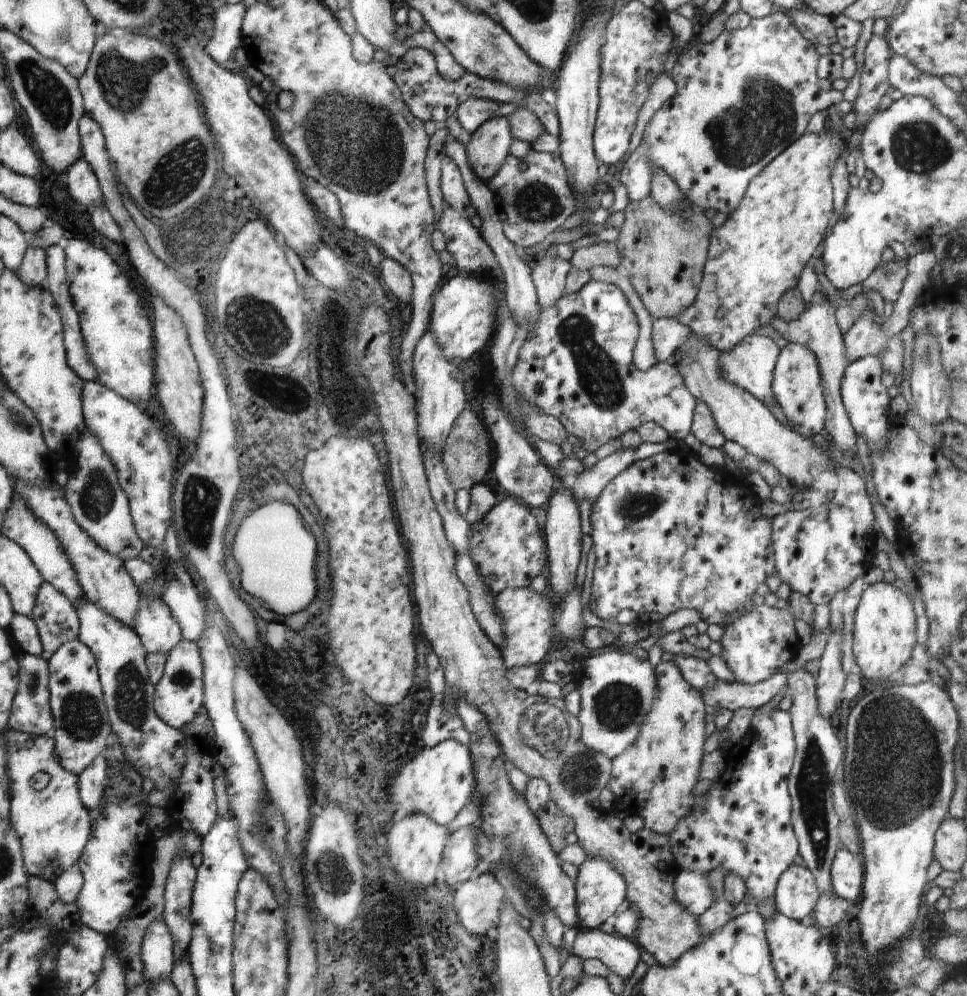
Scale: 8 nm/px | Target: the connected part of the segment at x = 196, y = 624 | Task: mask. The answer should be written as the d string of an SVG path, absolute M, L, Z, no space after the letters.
M182 578L164 584L162 600L180 625L181 638L197 642L205 627L205 607L196 589Z

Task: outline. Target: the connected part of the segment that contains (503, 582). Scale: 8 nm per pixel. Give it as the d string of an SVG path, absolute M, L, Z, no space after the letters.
M510 495L509 498L495 504L480 522L471 525L469 538L469 555L478 567L484 582L490 590L497 595L505 588L523 589L529 587L530 582L541 573L545 573L547 564L547 548L545 540L540 536L540 528L536 518L530 513L530 508L522 506L516 497Z

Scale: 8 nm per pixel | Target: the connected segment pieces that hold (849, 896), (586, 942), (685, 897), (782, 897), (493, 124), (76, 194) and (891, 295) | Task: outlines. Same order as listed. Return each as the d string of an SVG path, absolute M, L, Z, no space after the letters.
M838 849L831 864L834 894L845 903L855 902L862 892L864 869L861 857L848 849Z
M599 928L579 930L571 954L581 959L598 959L611 972L627 980L635 961L635 949L632 941L632 939L618 934L607 935Z
M692 871L681 872L675 878L673 889L676 900L684 910L699 917L714 902L712 889L707 882L708 875L696 875Z
M792 864L780 875L773 900L778 913L801 921L812 914L818 897L812 873L806 867Z
M496 116L484 122L465 147L472 171L481 180L490 181L510 155L512 140L514 136L508 117Z
M80 158L74 166L70 166L66 174L68 192L84 210L91 214L95 206L103 204L103 194L98 179L86 159Z
M890 260L888 264L880 264L878 268L864 280L863 290L877 291L884 301L894 304L903 288L904 278L908 275L905 262Z

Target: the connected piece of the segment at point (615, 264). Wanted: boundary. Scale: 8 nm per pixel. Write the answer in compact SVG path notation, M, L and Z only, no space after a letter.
M600 241L594 245L574 250L573 256L569 261L578 270L590 270L593 266L600 265L611 266L616 269L620 267L621 256L616 243Z

